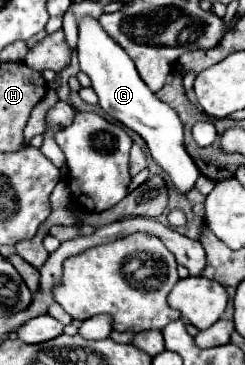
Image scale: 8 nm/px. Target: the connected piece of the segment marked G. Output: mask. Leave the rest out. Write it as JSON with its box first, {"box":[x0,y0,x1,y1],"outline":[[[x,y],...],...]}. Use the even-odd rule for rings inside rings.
{"box":[77,17,199,195],"outline":[[[95,17],[81,19],[77,53],[79,53],[81,71],[87,73],[89,79],[93,81],[93,89],[99,95],[101,109],[109,113],[113,119],[117,119],[119,123],[123,123],[125,127],[139,133],[141,139],[147,143],[151,159],[169,177],[169,183],[177,189],[177,193],[187,195],[197,183],[199,169],[185,149],[183,125],[177,113],[167,103],[159,101],[155,93],[149,91],[149,87],[145,87],[131,57],[101,29]]]}

